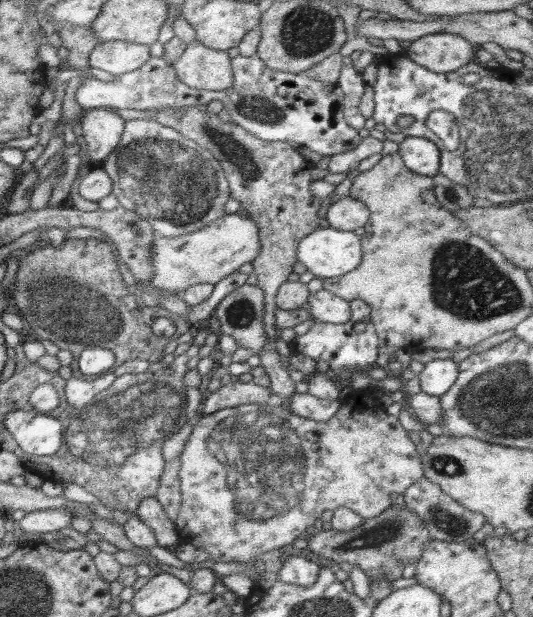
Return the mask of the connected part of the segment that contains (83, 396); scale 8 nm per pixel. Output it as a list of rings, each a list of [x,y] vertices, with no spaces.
[[[108,371],[90,380],[82,380],[72,377],[66,381],[65,404],[74,407],[86,407],[95,401],[100,393],[109,389],[116,380],[114,371]]]

